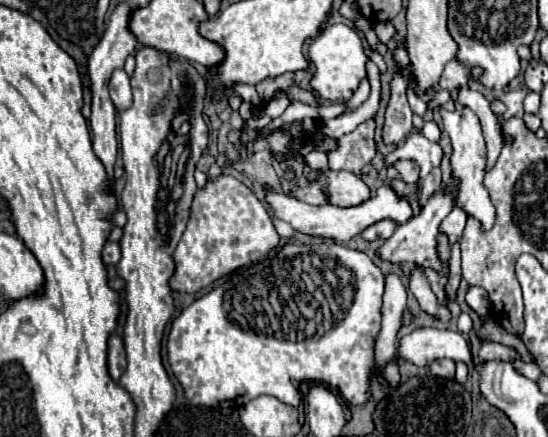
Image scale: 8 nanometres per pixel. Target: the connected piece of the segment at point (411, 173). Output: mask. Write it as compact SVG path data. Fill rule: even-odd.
M396 161L394 163L394 167L396 167L396 171L400 173L400 179L404 181L404 183L408 183L408 185L412 185L412 183L416 183L418 181L418 165L414 163L414 161Z

